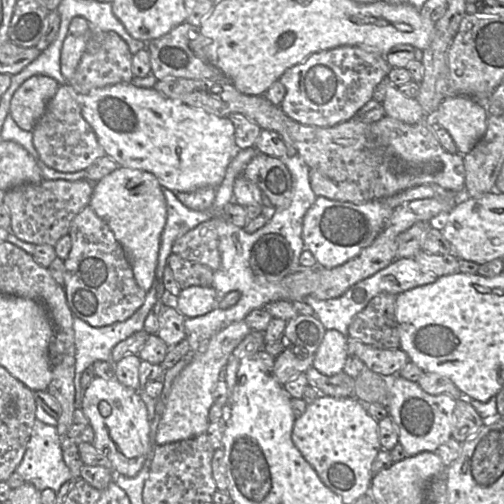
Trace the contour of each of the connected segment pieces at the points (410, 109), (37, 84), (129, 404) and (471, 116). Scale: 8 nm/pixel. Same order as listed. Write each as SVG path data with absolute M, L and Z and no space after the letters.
M385 78L386 94L382 107L386 116L407 124L416 124L425 120L426 114L416 98L404 96L397 86Z
M35 75L24 81L10 102L9 113L16 124L25 131L32 131L59 86L55 79L44 75Z
M95 377L83 392L80 408L94 429L92 444L109 459L114 472L127 477L135 476L152 449L151 423L138 391L121 384L116 378Z
M468 96L447 97L431 117L451 135L458 152L468 154L487 130L486 107Z

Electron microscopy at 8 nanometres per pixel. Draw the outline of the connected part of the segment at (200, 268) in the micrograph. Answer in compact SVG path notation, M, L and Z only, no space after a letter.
M171 254L167 266L173 271L173 276L181 289L191 286L212 286L215 271L208 266L186 260L177 254Z

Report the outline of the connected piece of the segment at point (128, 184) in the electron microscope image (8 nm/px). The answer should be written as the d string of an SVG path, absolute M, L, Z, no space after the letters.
M123 166L93 184L89 206L108 224L131 264L137 284L148 292L155 281L161 235L167 220L163 187L152 173Z

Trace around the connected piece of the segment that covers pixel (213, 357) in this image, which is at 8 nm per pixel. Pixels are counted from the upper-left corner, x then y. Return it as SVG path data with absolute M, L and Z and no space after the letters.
M244 320L230 324L228 327L215 334L208 341L205 347L202 347L202 349L194 356L192 361L178 374L172 383L163 415L158 426L156 435L157 445L177 442L206 433L210 424L209 411L214 404L212 396L213 388L219 380L224 380L224 370L232 352L251 331L252 329Z

